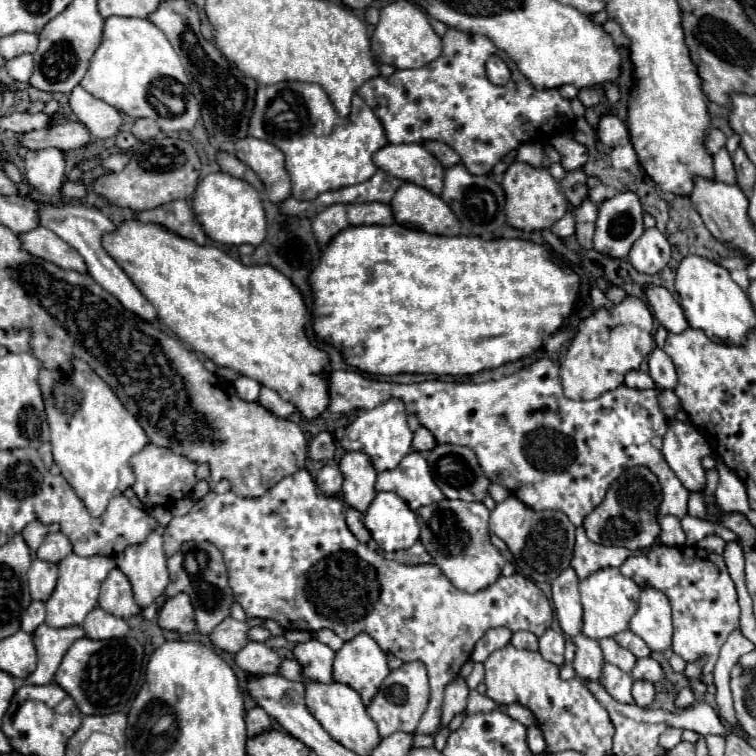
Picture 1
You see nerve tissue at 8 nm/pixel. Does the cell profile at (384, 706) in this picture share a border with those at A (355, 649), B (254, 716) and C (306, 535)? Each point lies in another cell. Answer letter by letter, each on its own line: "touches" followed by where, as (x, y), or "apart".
A: touches (378, 688)
B: apart
C: touches (428, 684)

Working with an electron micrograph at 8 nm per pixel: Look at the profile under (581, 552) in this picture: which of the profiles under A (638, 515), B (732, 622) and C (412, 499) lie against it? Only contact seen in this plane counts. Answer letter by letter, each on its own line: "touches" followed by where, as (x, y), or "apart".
A: touches (608, 545)
B: touches (629, 556)
C: apart

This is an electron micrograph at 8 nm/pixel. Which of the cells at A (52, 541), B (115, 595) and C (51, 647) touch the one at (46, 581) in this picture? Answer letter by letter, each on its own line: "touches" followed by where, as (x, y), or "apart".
A: touches (45, 560)
B: apart
C: apart

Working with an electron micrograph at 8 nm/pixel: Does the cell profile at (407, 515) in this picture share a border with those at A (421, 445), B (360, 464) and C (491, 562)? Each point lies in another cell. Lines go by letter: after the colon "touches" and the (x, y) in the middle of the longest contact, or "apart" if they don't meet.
A: apart
B: touches (370, 503)
C: touches (418, 525)

